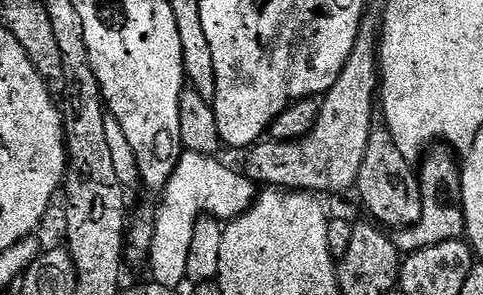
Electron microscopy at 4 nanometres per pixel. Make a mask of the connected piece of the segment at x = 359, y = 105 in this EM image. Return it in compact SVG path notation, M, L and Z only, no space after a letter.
M368 18L361 19L360 28L357 30L356 37L354 38L353 49L350 50L350 56L348 58L346 58L346 64L344 66L342 66L342 74L338 74L338 78L334 82L334 86L330 86L330 90L323 97L323 100L322 100L322 103L321 103L321 106L320 106L320 113L318 114L318 118L314 122L314 126L300 140L273 140L271 138L264 138L264 139L261 139L259 142L253 144L251 148L247 149L247 152L246 152L246 155L245 155L245 156L248 156L248 157L245 158L244 167L242 167L242 172L243 172L244 176L246 176L250 180L252 180L255 185L257 185L257 186L267 186L269 189L272 189L272 190L291 190L291 191L294 191L294 192L306 192L306 193L309 193L309 194L321 194L320 192L348 192L349 191L351 193L353 191L353 189L355 189L356 179L358 178L358 170L360 170L362 168L362 158L366 158L366 146L370 142L370 134L372 133L372 129L374 127L374 121L372 121L372 104L373 104L373 108L374 108L374 103L375 103L376 95L377 95L377 92L378 92L378 88L377 88L377 86L378 86L378 49L380 47L380 34L381 34L381 31L382 31L381 25L379 23L377 23L377 21L376 21L376 24L375 24L374 21L368 20Z

